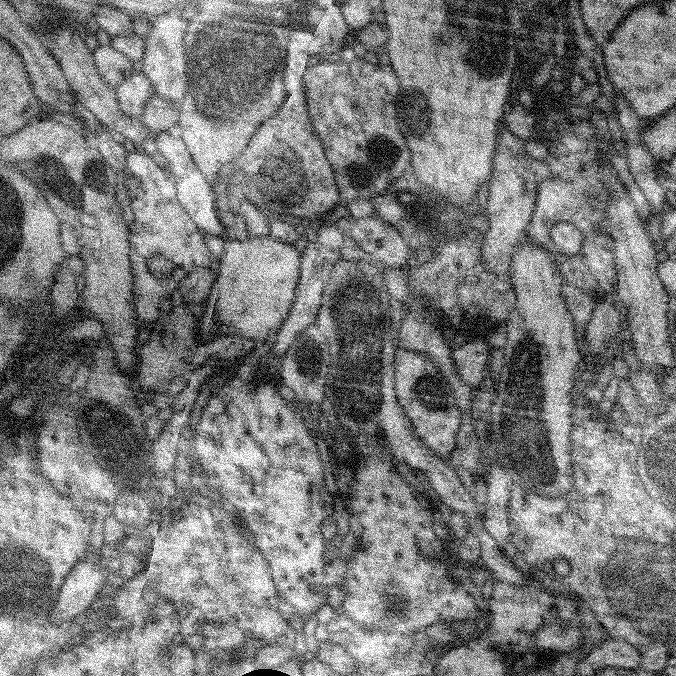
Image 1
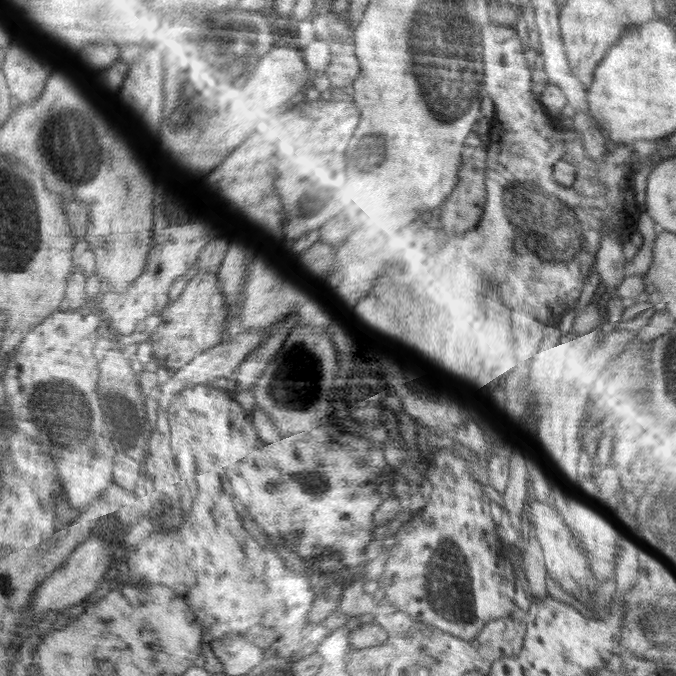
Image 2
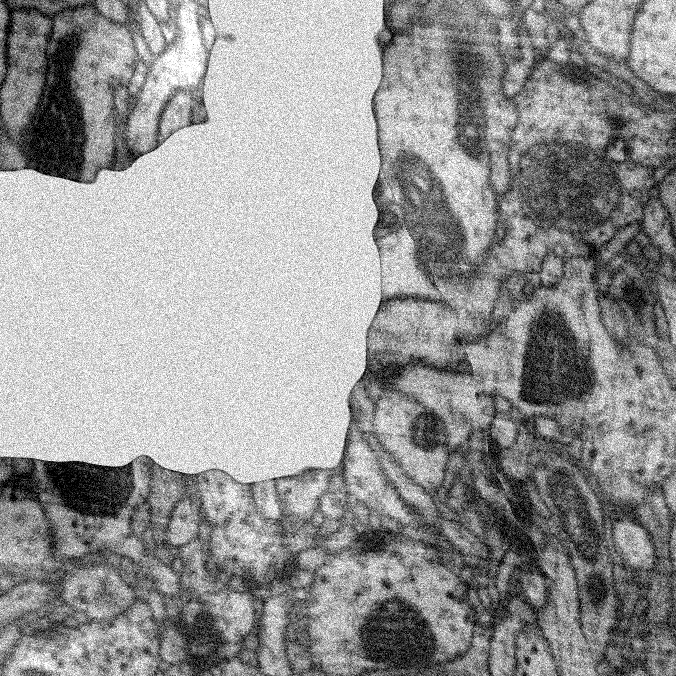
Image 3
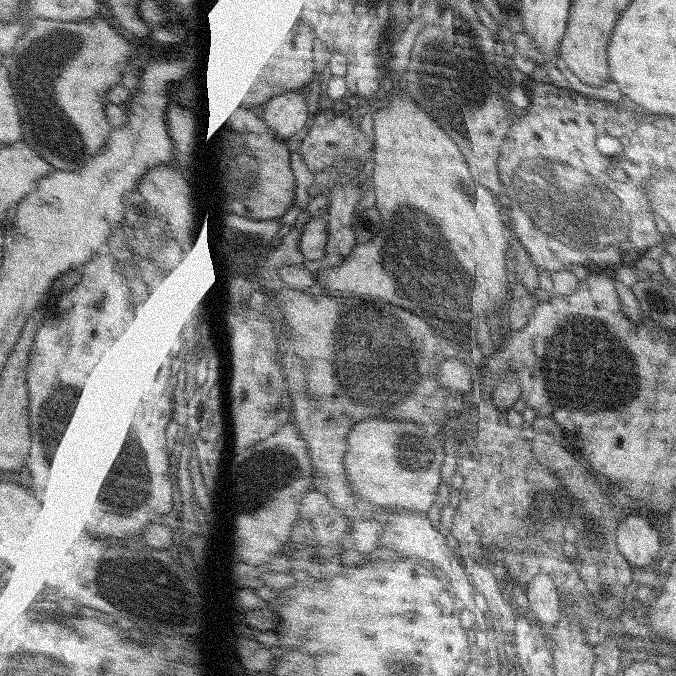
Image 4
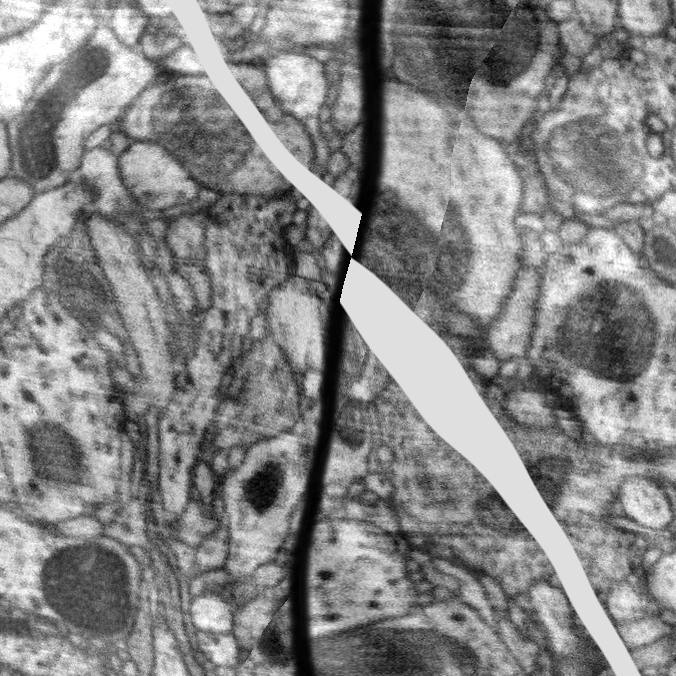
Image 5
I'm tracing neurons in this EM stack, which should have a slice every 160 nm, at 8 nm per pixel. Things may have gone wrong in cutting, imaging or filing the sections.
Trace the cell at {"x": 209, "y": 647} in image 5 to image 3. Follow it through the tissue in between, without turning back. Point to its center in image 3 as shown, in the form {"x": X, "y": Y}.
{"x": 274, "y": 661}

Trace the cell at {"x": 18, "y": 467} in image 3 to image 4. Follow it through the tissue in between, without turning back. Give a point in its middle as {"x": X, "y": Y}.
{"x": 12, "y": 437}

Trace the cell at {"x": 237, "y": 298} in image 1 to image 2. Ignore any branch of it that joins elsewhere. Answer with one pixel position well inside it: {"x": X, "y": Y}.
{"x": 420, "y": 82}

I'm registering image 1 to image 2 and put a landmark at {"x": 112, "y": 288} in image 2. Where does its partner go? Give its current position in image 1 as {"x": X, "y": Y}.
{"x": 99, "y": 306}

